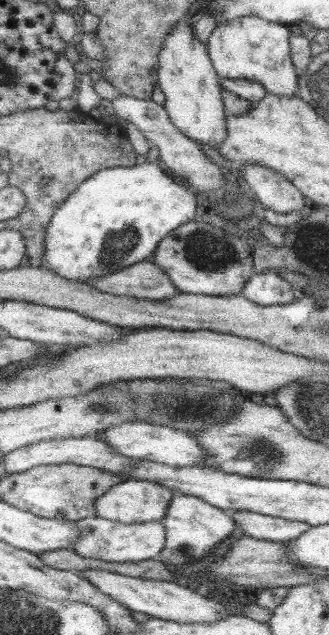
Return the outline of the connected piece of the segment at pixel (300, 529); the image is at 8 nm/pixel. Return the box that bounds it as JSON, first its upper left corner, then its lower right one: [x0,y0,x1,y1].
[228,510,312,543]

